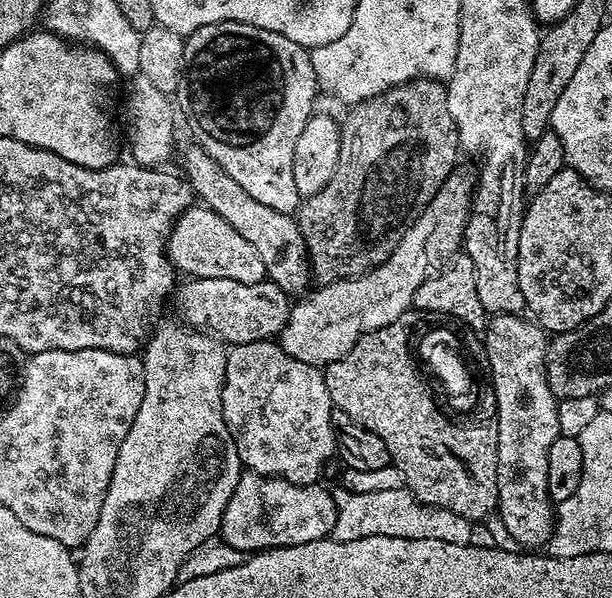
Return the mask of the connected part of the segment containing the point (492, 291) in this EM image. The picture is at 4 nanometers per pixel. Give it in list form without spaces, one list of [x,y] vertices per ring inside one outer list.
[[[517,197],[507,199],[507,215],[479,215],[473,209],[467,219],[466,231],[463,234],[463,251],[471,256],[474,268],[478,271],[478,297],[481,298],[481,305],[486,314],[520,314],[526,308],[520,278],[517,277],[521,223]]]

